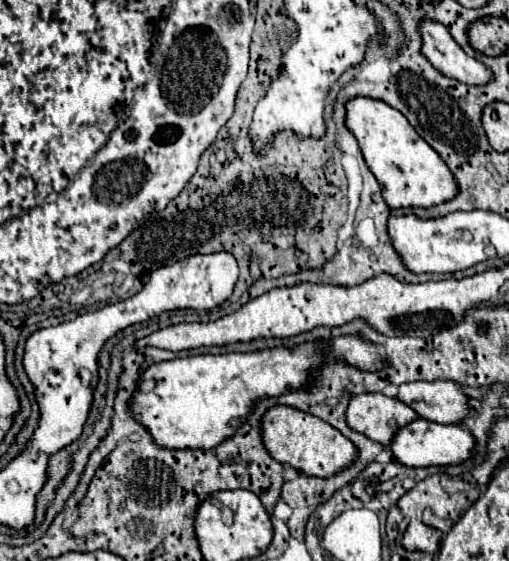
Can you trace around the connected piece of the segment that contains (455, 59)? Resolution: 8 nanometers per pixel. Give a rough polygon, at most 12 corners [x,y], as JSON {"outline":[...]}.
{"outline":[[420,24],[422,54],[448,78],[484,86],[492,70],[442,24]]}

